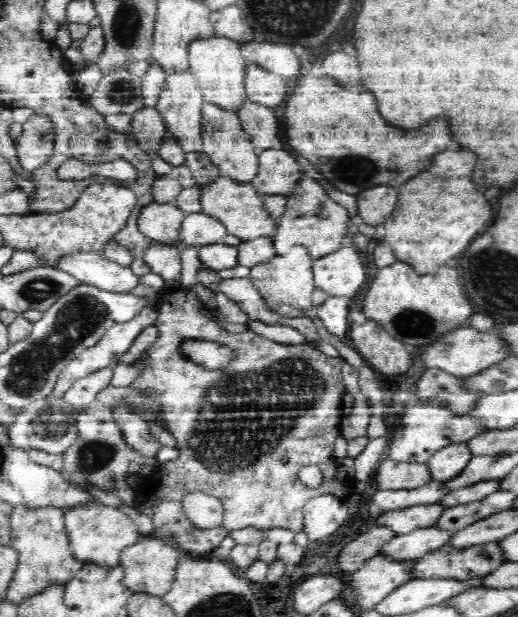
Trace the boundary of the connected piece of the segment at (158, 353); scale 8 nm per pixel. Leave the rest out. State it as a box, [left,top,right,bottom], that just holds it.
[130,287,356,556]

